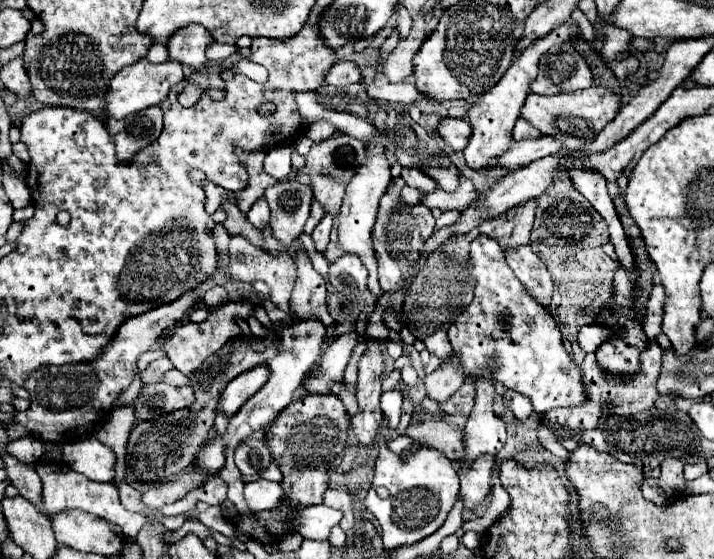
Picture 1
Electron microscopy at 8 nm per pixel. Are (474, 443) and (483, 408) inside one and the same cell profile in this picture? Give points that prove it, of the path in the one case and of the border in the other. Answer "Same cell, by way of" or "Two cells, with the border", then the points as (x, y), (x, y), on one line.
Same cell, by way of (481, 420)

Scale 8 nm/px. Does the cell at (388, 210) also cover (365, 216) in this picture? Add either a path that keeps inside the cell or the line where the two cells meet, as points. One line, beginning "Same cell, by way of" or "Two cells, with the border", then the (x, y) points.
Two cells, with the border (383, 293), (378, 280), (378, 263), (373, 251), (372, 230), (376, 221), (380, 200), (385, 191), (387, 191), (392, 178)

